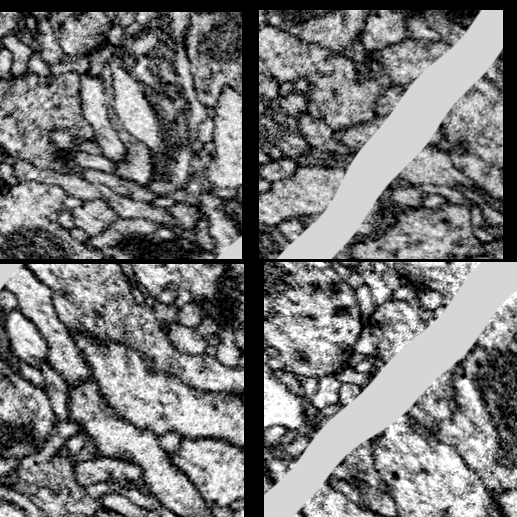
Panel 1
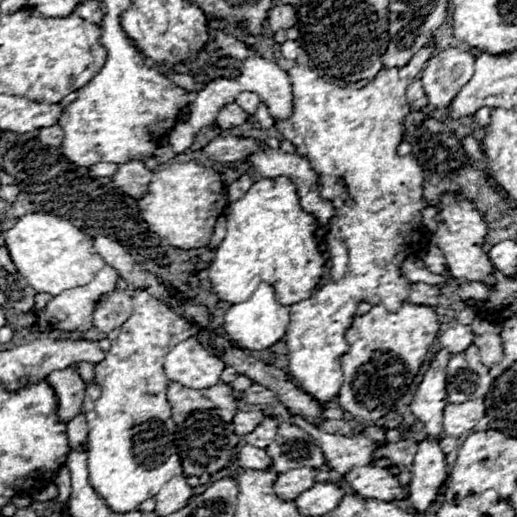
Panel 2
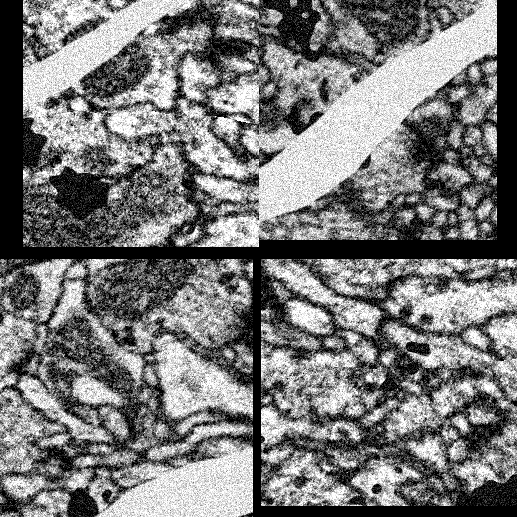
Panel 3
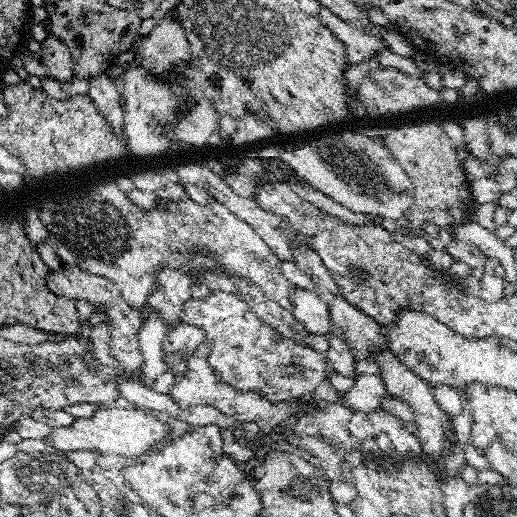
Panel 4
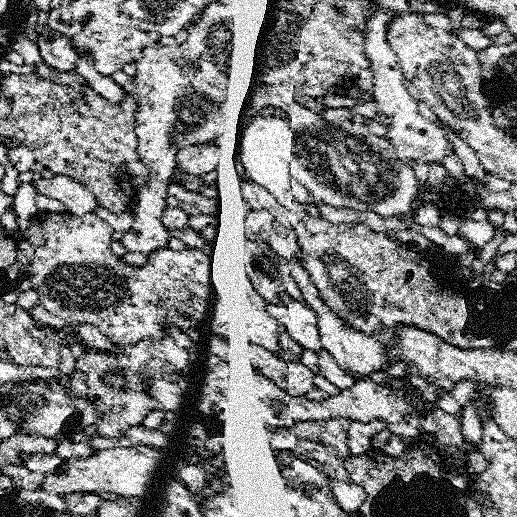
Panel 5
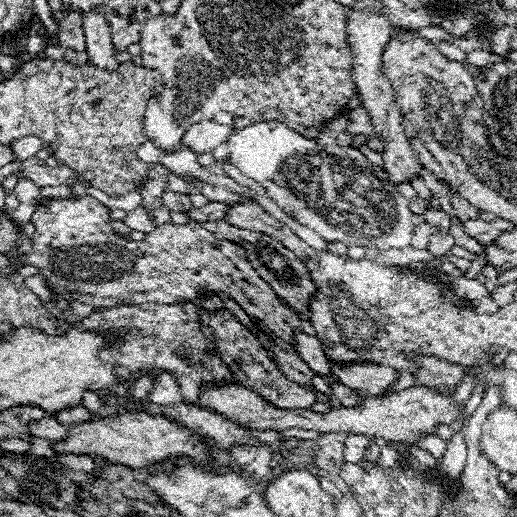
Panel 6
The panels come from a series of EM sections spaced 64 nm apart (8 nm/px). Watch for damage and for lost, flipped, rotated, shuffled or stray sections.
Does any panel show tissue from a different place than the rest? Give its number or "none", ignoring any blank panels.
2

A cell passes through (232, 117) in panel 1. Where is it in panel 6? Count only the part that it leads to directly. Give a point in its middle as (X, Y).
(341, 194)

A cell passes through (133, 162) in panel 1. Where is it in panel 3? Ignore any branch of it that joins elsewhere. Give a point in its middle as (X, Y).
(117, 423)

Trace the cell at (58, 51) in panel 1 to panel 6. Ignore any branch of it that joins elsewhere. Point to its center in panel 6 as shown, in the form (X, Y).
(70, 31)

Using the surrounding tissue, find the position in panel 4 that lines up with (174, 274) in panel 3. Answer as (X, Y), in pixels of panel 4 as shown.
(272, 38)

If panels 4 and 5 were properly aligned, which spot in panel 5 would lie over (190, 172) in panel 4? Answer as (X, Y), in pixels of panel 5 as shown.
(174, 233)

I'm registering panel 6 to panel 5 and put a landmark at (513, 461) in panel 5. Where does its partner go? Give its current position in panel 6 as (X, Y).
(491, 489)

